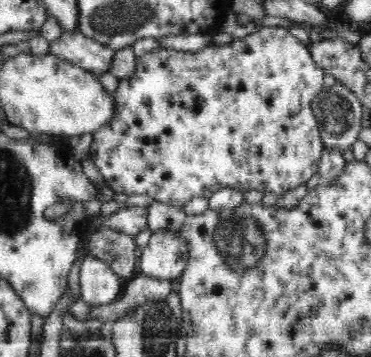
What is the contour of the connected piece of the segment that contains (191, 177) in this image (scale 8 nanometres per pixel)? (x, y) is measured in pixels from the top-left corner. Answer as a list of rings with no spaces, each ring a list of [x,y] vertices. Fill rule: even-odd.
[[[264,26],[244,39],[237,37],[229,44],[212,44],[197,52],[176,51],[171,48],[158,47],[143,56],[136,58],[136,71],[130,77],[119,79],[114,95],[118,95],[118,119],[114,119],[114,127],[106,127],[92,134],[90,158],[102,173],[104,181],[110,184],[117,193],[127,196],[133,193],[150,196],[156,202],[183,207],[192,197],[209,197],[223,187],[234,188],[240,192],[257,189],[264,194],[274,193],[284,195],[287,191],[306,184],[318,173],[318,165],[325,151],[325,145],[320,137],[316,116],[311,103],[323,91],[325,71],[313,60],[310,50],[286,28],[279,26]]]

